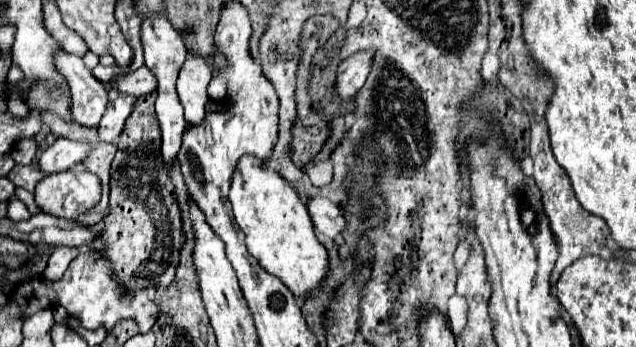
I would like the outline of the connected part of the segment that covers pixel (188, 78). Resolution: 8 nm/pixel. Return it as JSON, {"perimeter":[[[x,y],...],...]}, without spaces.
{"perimeter":[[[191,55],[181,67],[179,81],[177,81],[177,95],[185,109],[185,119],[189,123],[201,123],[205,115],[207,103],[207,85],[211,81],[213,69],[205,63],[203,57]]]}

